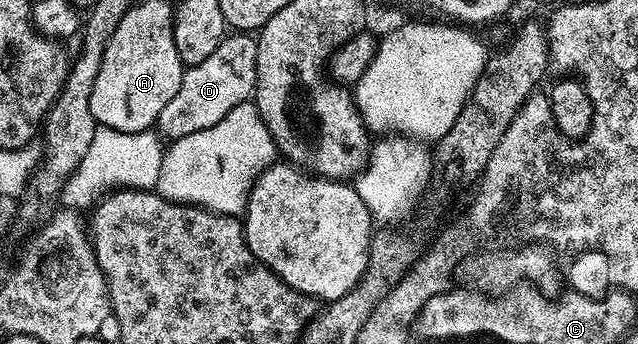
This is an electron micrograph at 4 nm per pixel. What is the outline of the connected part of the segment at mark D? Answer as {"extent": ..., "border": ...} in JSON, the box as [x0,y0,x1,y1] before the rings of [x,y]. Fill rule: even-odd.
{"extent":[155,31,256,141],"border":[[[236,31],[225,36],[211,55],[196,65],[187,66],[184,70],[182,83],[174,97],[162,107],[159,117],[156,119],[155,128],[157,132],[168,141],[184,138],[192,132],[204,130],[220,122],[222,118],[236,105],[249,100],[255,91],[255,53],[256,40],[251,32]]]}

